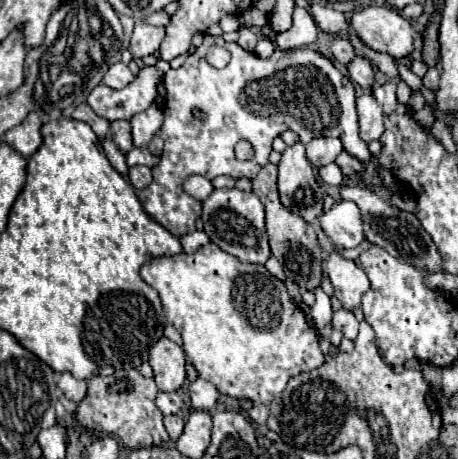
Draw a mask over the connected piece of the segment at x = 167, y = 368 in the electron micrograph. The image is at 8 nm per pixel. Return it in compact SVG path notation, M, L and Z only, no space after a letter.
M162 337L150 349L150 365L154 369L154 381L160 391L178 391L186 379L184 373L184 349Z

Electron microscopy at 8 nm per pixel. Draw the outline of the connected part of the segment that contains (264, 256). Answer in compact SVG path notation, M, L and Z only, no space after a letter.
M214 189L202 205L204 233L214 245L218 245L226 253L232 253L240 261L258 265L264 265L268 261L272 253L268 247L268 235L264 233L264 205L252 191L246 193L238 189Z

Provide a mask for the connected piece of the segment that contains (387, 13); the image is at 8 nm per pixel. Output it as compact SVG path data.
M370 5L356 11L350 19L356 35L374 51L388 53L394 59L406 57L414 49L418 31L396 9Z

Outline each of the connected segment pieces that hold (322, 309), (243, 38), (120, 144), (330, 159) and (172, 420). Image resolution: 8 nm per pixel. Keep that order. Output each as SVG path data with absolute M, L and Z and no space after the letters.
M316 289L314 295L316 295L316 303L312 305L310 317L312 317L314 325L316 325L316 329L322 329L332 319L332 305L330 305L330 297L322 289Z
M246 27L246 29L240 31L240 39L238 39L238 43L240 43L244 49L254 51L254 47L256 47L256 35L252 33L250 27Z
M112 121L108 129L108 139L114 141L114 145L122 151L128 153L132 145L132 135L130 135L130 123L128 121Z
M316 137L306 145L306 155L314 167L334 163L340 151L342 151L342 141L332 137Z
M168 415L168 417L164 417L164 427L166 427L170 439L176 441L184 431L184 419L178 415Z

